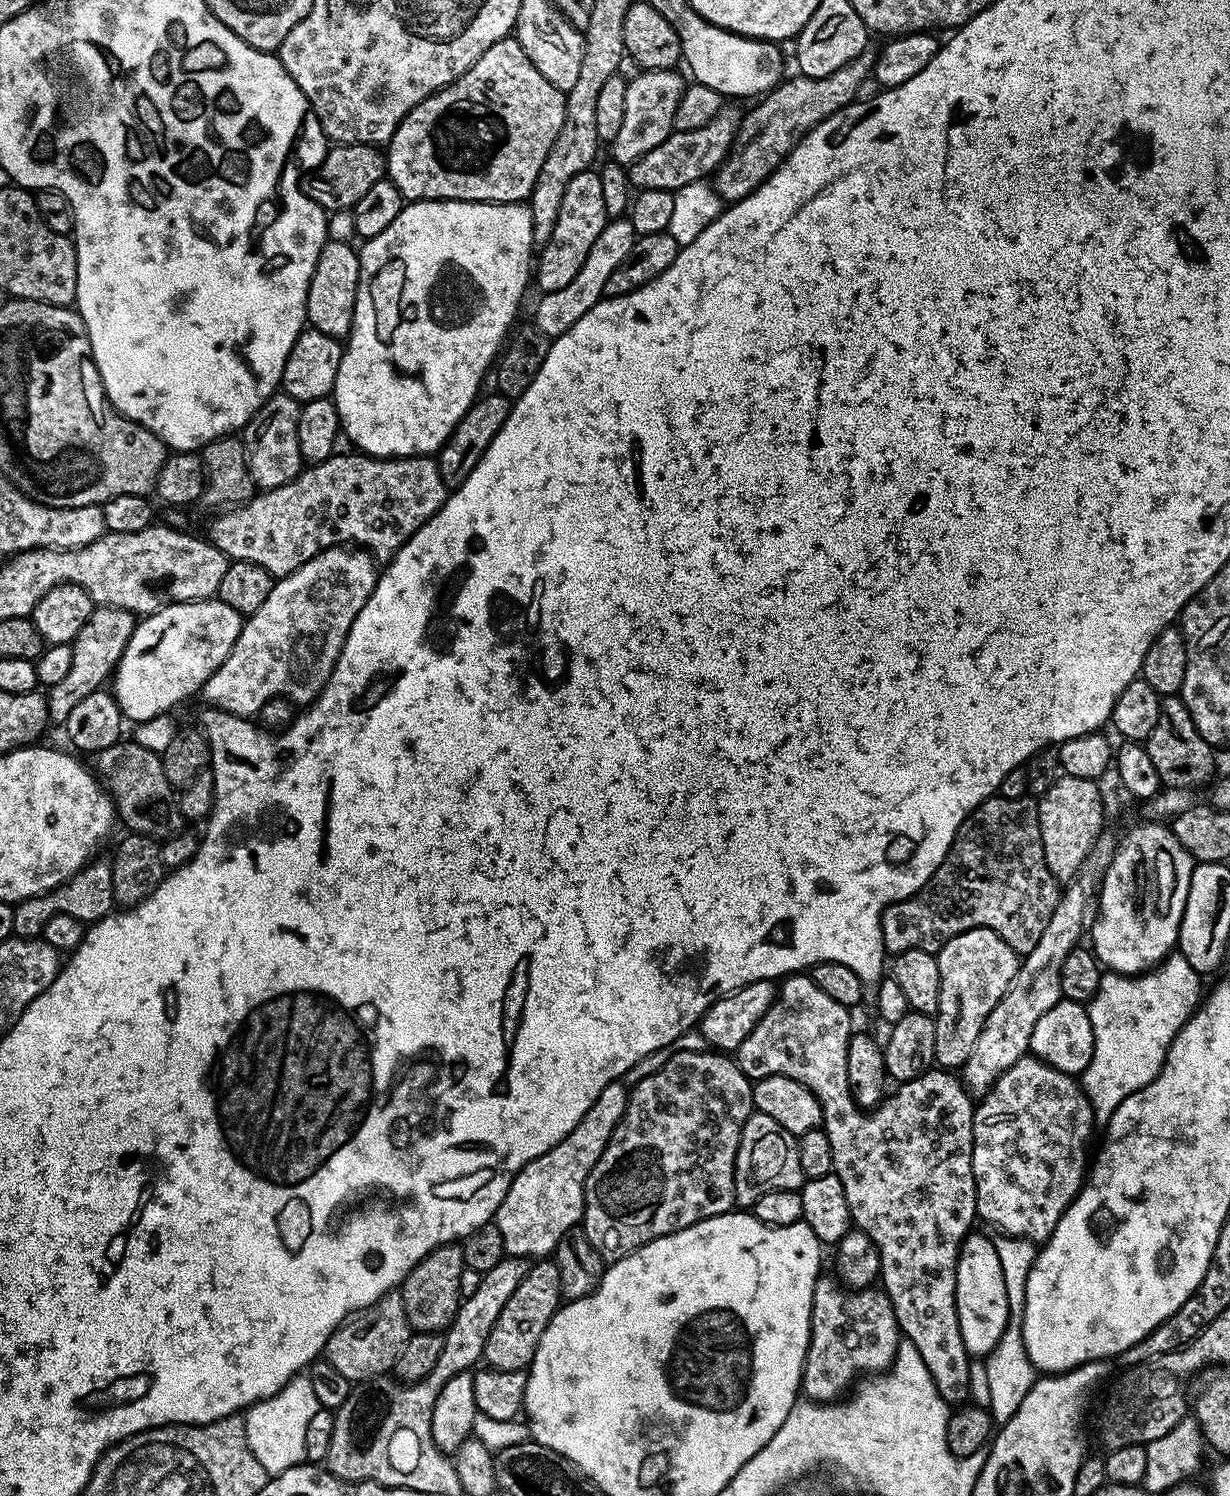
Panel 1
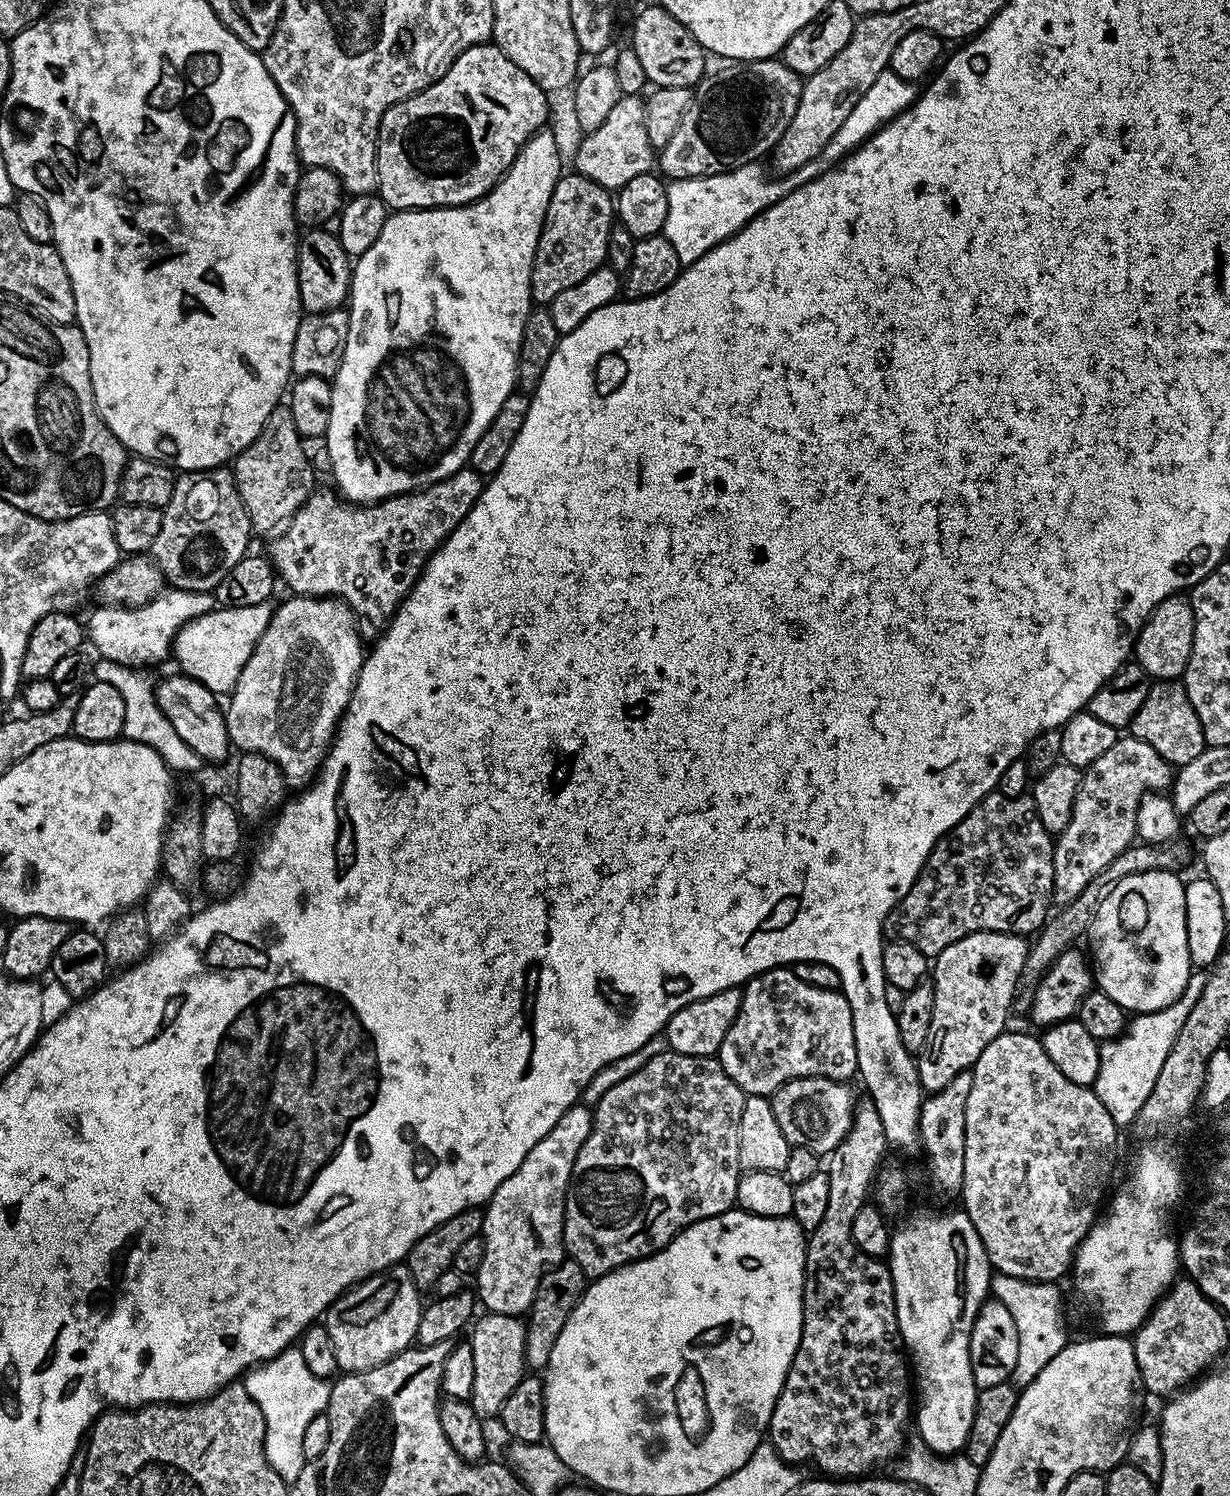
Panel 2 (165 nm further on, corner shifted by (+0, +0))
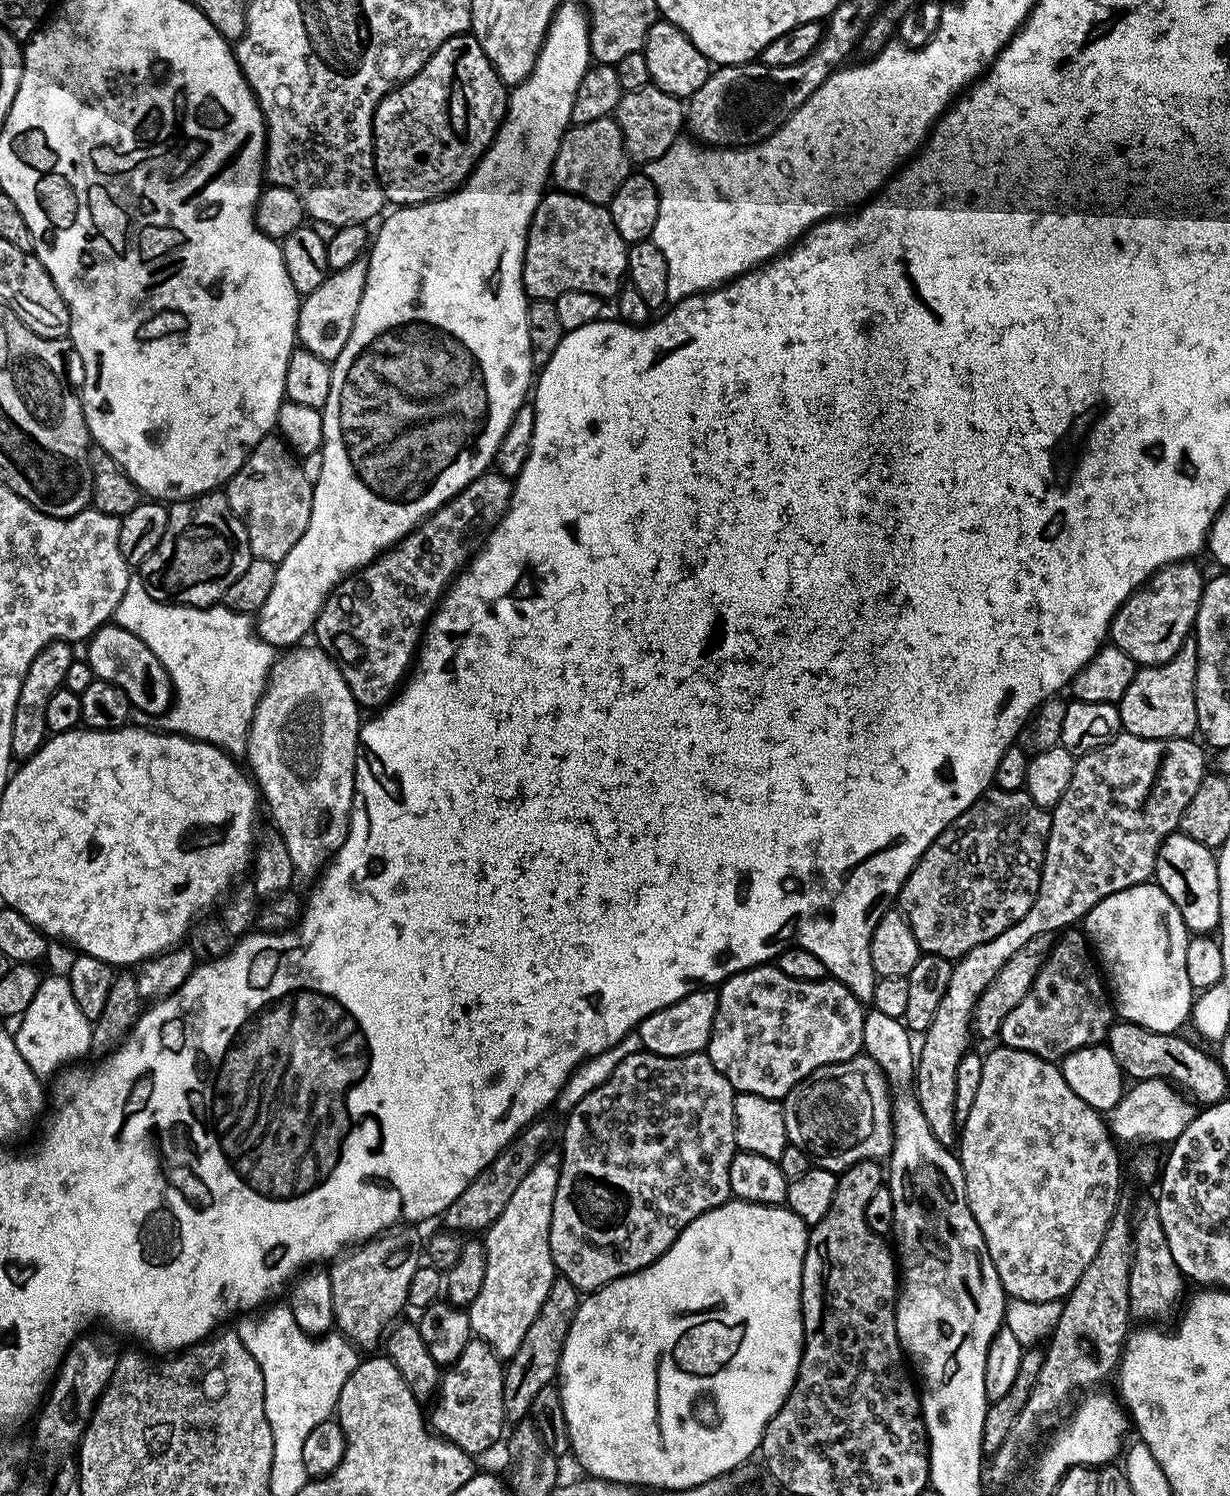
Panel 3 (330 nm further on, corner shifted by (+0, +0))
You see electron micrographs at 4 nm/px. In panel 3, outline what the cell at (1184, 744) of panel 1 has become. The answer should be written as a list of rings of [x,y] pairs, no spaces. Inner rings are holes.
[[[1192,638],[1184,641],[1174,658],[1161,664],[1137,667],[1134,682],[1130,682],[1118,705],[1121,729],[1138,738],[1151,740],[1187,740],[1195,737],[1198,732],[1197,670],[1196,641]]]

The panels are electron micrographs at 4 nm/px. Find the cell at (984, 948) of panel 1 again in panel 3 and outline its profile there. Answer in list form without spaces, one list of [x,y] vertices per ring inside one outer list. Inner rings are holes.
[[[1121,731],[1106,746],[1093,752],[1083,753],[1074,766],[1074,778],[1070,778],[1070,786],[1066,786],[1066,794],[1062,794],[1055,808],[1051,809],[1052,829],[1044,851],[1044,865],[1040,875],[1040,889],[1036,895],[1034,906],[1026,910],[1026,915],[1018,918],[1010,930],[1002,930],[998,938],[990,938],[990,942],[982,942],[974,946],[965,956],[960,957],[952,965],[950,986],[946,986],[946,995],[934,1014],[934,1022],[922,1034],[918,1044],[918,1055],[914,1060],[914,1091],[916,1101],[930,1125],[934,1138],[942,1142],[942,1146],[951,1149],[958,1140],[958,1121],[954,1110],[954,1098],[958,1090],[958,1062],[970,1050],[968,1039],[973,1039],[972,1012],[981,994],[990,986],[994,974],[1030,942],[1030,938],[1038,938],[1038,934],[1059,933],[1068,930],[1075,922],[1083,921],[1084,916],[1095,904],[1102,902],[1115,892],[1133,888],[1135,884],[1146,884],[1153,879],[1156,870],[1158,850],[1164,838],[1177,831],[1182,818],[1182,810],[1190,798],[1194,798],[1198,786],[1202,786],[1206,769],[1204,769],[1205,749],[1195,739],[1187,740],[1151,740],[1138,738],[1134,734]]]

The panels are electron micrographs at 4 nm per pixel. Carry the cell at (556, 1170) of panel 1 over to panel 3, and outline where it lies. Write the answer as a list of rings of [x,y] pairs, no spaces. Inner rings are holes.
[[[552,1150],[545,1151],[540,1161],[522,1178],[522,1182],[510,1197],[506,1210],[498,1214],[498,1218],[483,1233],[482,1239],[486,1250],[486,1278],[482,1281],[482,1290],[478,1298],[468,1305],[466,1311],[470,1318],[473,1337],[485,1340],[496,1355],[511,1358],[518,1354],[518,1348],[526,1338],[526,1330],[530,1330],[530,1322],[538,1318],[538,1310],[542,1310],[542,1302],[546,1302],[546,1294],[550,1294],[550,1286],[556,1281],[556,1264],[550,1254],[550,1218],[554,1210],[554,1194],[558,1190],[560,1177],[560,1158]]]

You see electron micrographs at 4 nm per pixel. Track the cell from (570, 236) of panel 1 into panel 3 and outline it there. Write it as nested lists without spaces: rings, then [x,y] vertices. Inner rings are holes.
[[[545,191],[528,227],[528,245],[524,251],[522,282],[524,292],[534,300],[556,300],[567,292],[585,292],[601,298],[615,298],[626,283],[628,246],[614,226],[614,218],[604,204],[596,204],[573,192]]]

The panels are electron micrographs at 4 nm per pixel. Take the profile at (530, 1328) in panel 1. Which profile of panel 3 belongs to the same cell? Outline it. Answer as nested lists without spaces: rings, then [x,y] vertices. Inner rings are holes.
[[[473,1338],[462,1350],[462,1358],[447,1365],[440,1381],[436,1409],[430,1412],[430,1424],[437,1436],[443,1436],[464,1452],[484,1452],[506,1432],[506,1417],[502,1390],[504,1389],[505,1365],[496,1351],[479,1338]]]

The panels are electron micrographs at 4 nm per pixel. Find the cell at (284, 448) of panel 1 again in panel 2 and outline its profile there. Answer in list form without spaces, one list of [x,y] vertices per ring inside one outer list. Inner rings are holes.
[[[281,402],[274,410],[270,410],[270,418],[266,418],[266,423],[262,425],[258,438],[254,438],[254,442],[250,442],[250,446],[246,446],[246,450],[242,450],[231,465],[238,486],[238,494],[242,498],[244,509],[252,523],[253,533],[275,533],[292,519],[292,515],[312,495],[314,491],[312,464],[304,453],[304,447],[306,447],[305,441],[298,434],[298,426],[294,426],[294,418],[290,414],[287,403]]]

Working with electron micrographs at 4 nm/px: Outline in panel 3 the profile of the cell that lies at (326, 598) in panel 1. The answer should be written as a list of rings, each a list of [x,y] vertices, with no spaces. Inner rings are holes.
[[[296,646],[285,651],[273,664],[268,685],[252,715],[246,757],[259,795],[263,803],[264,800],[268,803],[271,823],[290,852],[295,875],[300,880],[315,881],[346,842],[348,819],[352,816],[362,709],[354,694],[350,694],[340,665],[323,648],[304,647]]]

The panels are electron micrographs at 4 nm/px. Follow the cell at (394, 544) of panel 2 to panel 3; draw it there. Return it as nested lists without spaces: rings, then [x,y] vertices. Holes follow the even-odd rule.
[[[489,470],[483,472],[474,482],[467,484],[457,496],[447,500],[438,511],[430,513],[414,531],[406,534],[400,541],[392,545],[388,551],[376,557],[367,568],[361,568],[359,572],[349,576],[347,580],[340,583],[334,589],[331,596],[329,596],[328,601],[324,603],[316,619],[314,629],[314,637],[316,636],[315,643],[323,648],[340,665],[342,674],[346,678],[346,686],[350,686],[350,694],[354,694],[356,703],[360,705],[361,709],[368,710],[368,708],[372,708],[371,710],[379,710],[383,708],[396,695],[401,685],[403,685],[406,677],[409,675],[410,669],[413,667],[414,661],[417,659],[424,629],[432,613],[436,611],[440,601],[444,599],[444,593],[448,591],[448,585],[460,575],[462,566],[467,565],[468,561],[472,559],[478,545],[481,543],[482,537],[491,532],[495,528],[496,523],[506,514],[506,510],[510,506],[510,498],[512,497],[512,485],[513,481],[498,471]]]

